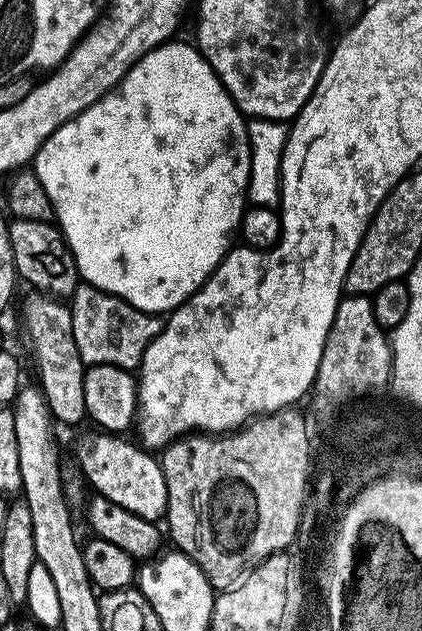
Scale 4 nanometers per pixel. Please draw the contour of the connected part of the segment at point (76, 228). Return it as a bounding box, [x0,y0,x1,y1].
[31,41,249,313]

